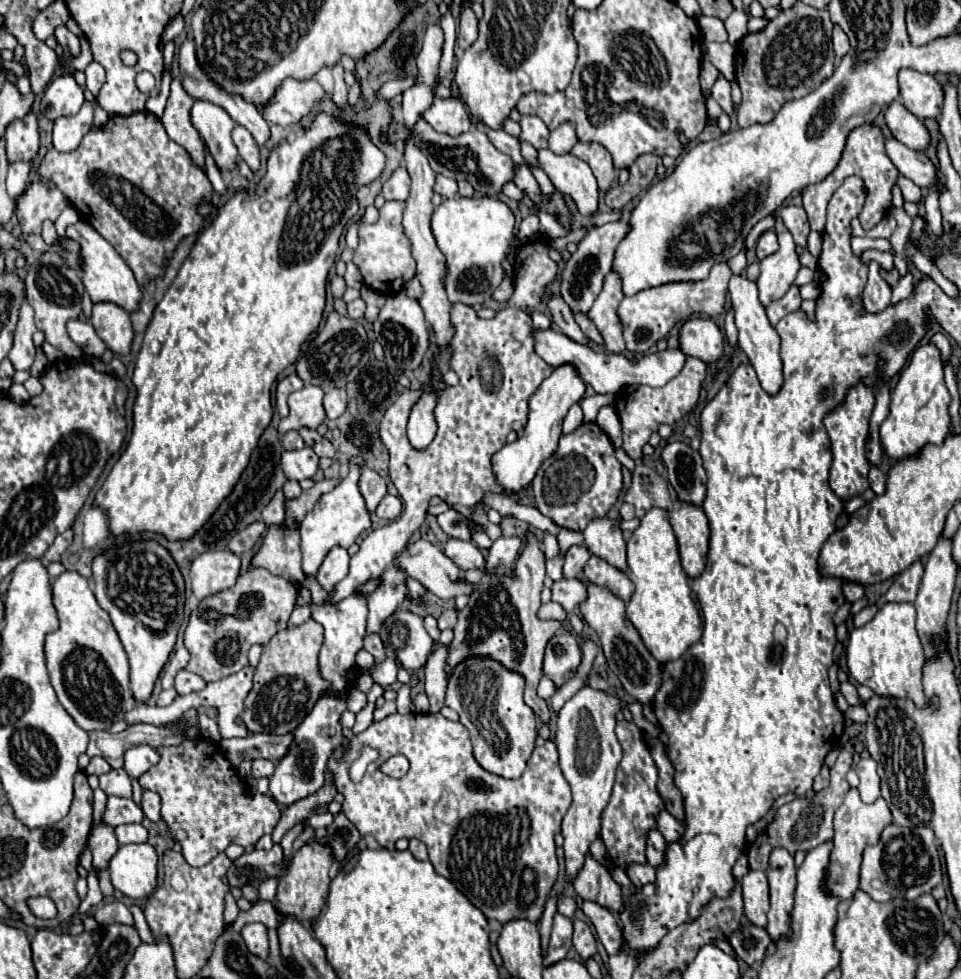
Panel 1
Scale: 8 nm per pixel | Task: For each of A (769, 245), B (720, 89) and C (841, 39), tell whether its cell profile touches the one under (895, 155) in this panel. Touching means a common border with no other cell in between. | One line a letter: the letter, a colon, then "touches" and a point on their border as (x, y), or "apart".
A: apart
B: apart
C: apart

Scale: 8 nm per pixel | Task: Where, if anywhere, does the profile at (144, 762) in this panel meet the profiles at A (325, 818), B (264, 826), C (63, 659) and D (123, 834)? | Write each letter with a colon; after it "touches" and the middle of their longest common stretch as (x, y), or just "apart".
A: apart
B: touches (152, 765)
C: apart
D: apart

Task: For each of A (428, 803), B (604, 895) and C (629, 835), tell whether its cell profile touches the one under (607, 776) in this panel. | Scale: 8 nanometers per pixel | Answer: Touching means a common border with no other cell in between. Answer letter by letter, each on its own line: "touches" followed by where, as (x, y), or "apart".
A: touches (567, 783)
B: touches (581, 866)
C: touches (614, 777)

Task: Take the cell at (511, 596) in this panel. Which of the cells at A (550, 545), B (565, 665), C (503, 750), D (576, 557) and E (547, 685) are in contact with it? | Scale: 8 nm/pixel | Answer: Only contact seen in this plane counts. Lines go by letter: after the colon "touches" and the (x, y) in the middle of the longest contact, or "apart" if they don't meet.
A: touches (543, 551)
B: touches (545, 648)
C: touches (505, 667)
D: apart
E: touches (537, 692)

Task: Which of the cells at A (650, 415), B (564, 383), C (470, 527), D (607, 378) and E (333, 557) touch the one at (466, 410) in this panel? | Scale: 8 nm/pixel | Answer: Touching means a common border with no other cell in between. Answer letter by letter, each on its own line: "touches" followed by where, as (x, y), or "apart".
A: apart
B: touches (495, 473)
C: touches (456, 508)
D: touches (535, 350)
E: touches (342, 579)

